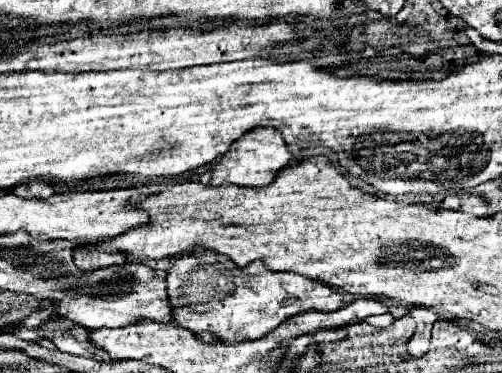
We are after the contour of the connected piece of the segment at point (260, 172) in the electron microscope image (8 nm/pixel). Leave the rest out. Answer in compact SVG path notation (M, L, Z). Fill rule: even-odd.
M254 128L254 132L248 132L240 140L236 140L230 150L212 166L212 180L210 184L236 184L236 186L248 186L258 188L274 182L274 176L286 168L292 162L292 154L288 146L282 142L282 134L276 128Z

